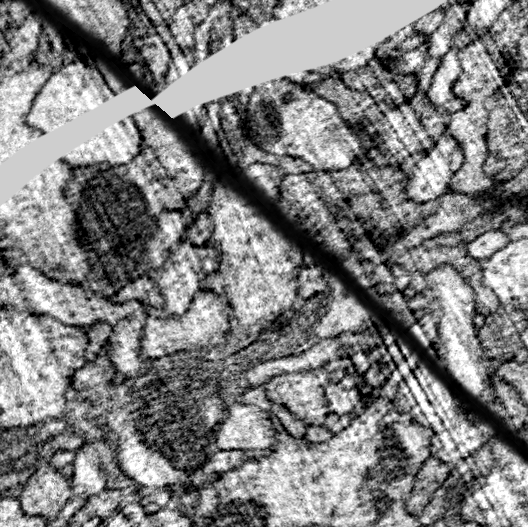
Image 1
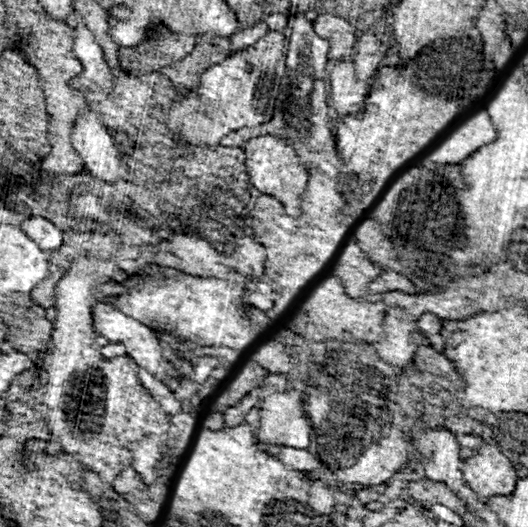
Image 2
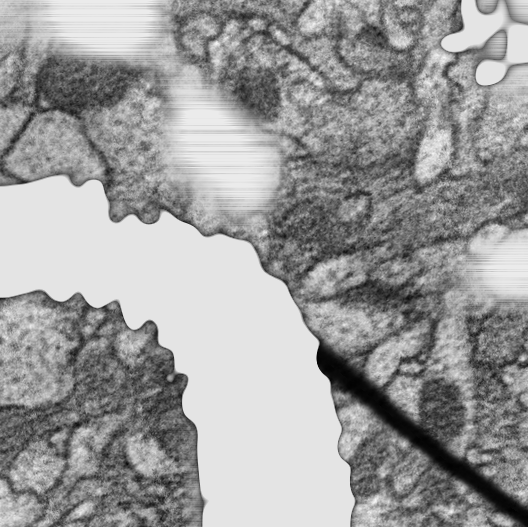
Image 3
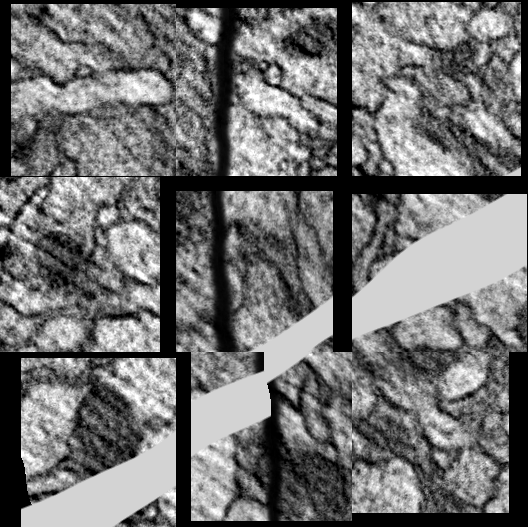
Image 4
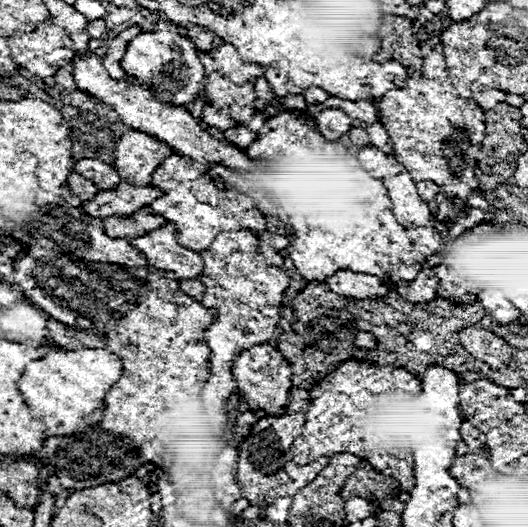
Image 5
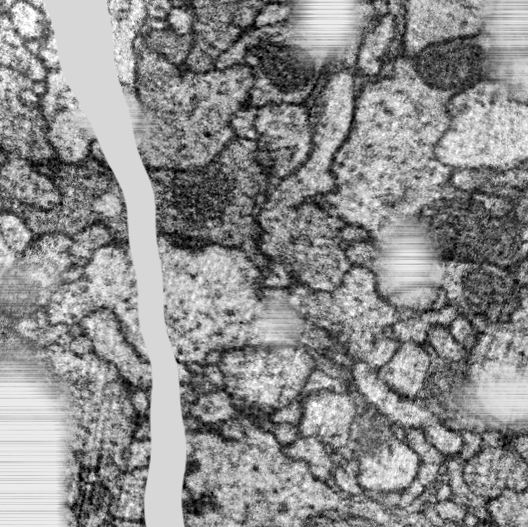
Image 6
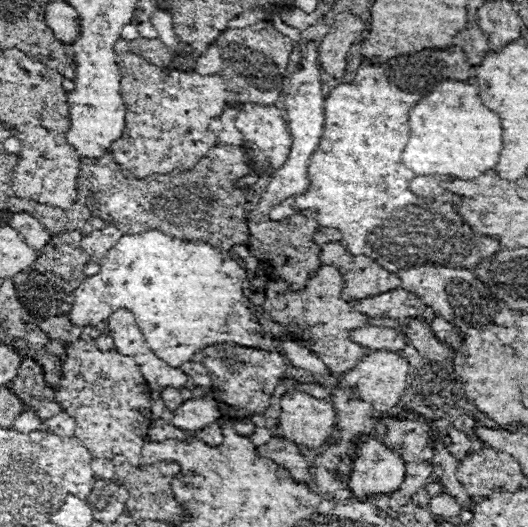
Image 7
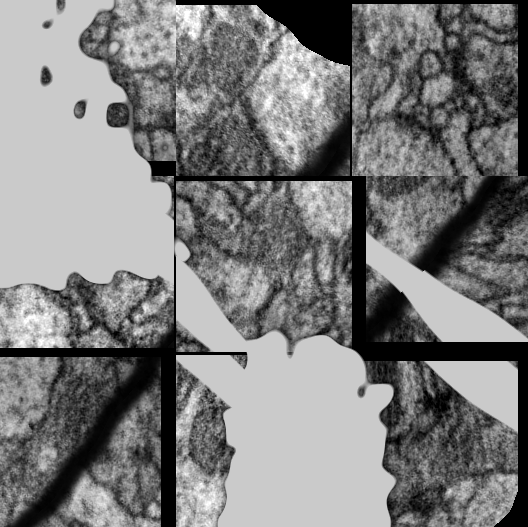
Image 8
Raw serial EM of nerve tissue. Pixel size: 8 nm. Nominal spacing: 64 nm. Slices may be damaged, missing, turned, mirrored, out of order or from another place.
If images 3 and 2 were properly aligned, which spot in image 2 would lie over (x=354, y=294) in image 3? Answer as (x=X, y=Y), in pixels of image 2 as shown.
(x=167, y=272)

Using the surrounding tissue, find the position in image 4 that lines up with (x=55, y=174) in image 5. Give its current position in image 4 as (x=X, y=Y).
(x=353, y=482)

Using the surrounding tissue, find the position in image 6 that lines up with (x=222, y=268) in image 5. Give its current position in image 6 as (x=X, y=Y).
(x=330, y=254)

